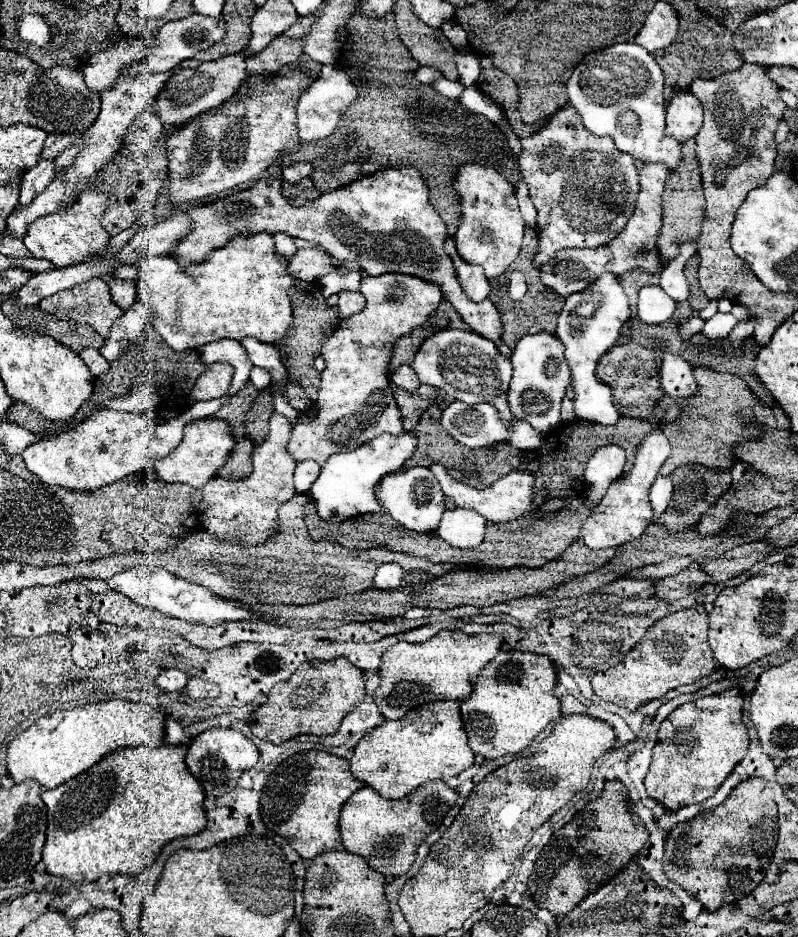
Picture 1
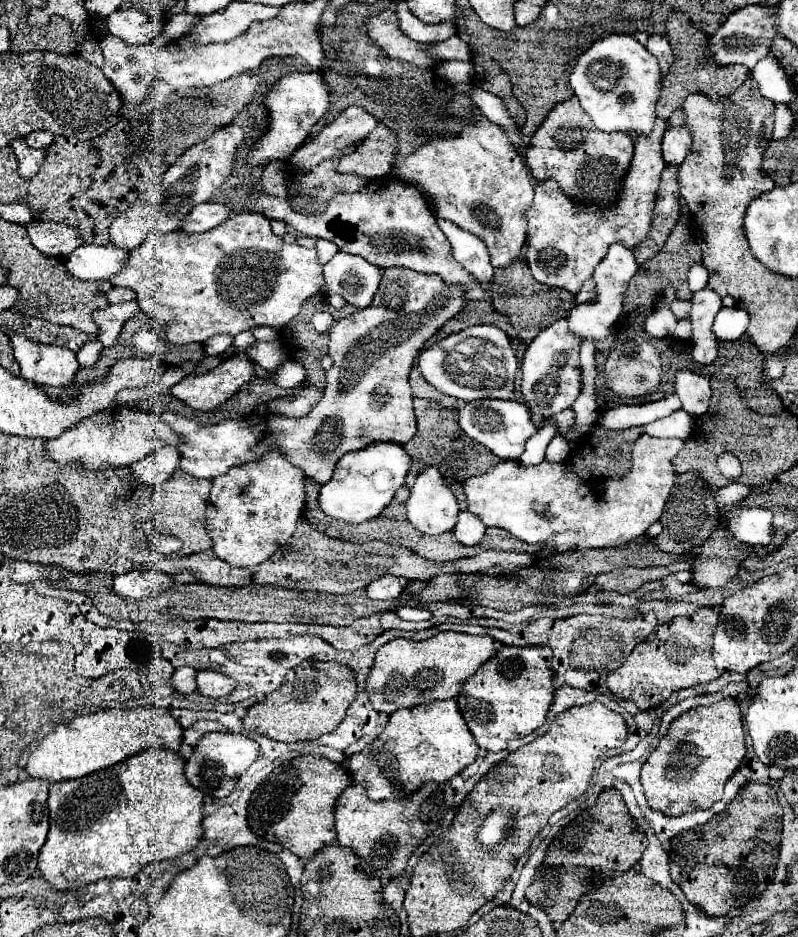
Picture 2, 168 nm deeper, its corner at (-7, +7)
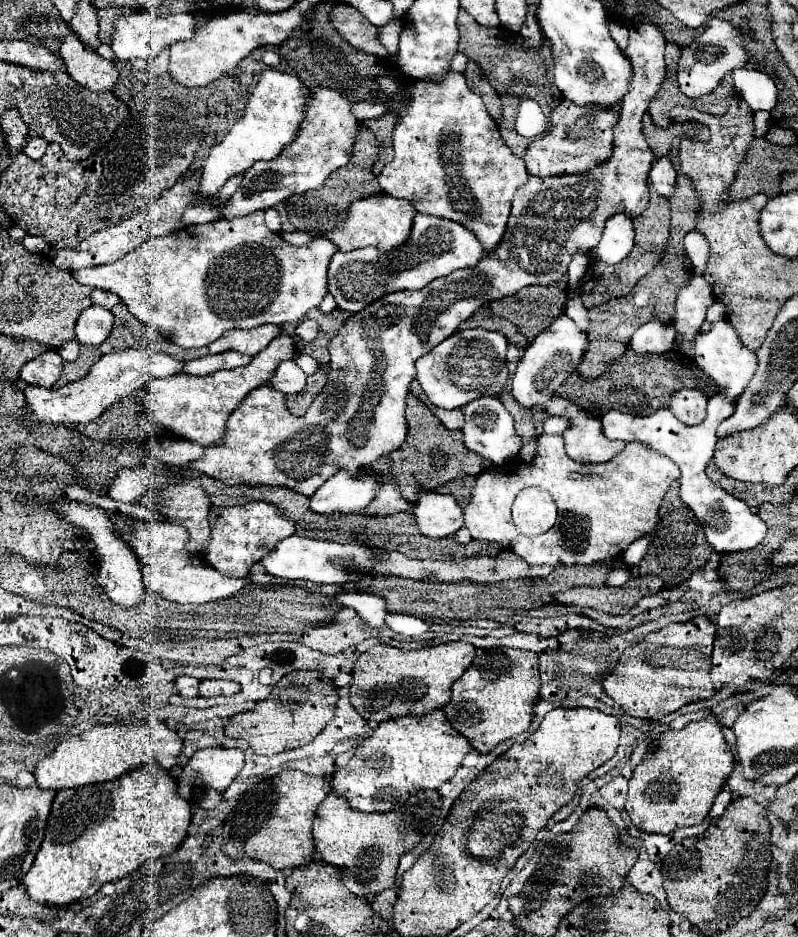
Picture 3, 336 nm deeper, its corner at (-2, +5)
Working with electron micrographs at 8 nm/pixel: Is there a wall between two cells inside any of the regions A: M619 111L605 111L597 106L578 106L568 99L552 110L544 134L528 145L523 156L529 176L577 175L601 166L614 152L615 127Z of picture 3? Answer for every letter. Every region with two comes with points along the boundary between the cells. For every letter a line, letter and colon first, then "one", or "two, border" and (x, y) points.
A: one

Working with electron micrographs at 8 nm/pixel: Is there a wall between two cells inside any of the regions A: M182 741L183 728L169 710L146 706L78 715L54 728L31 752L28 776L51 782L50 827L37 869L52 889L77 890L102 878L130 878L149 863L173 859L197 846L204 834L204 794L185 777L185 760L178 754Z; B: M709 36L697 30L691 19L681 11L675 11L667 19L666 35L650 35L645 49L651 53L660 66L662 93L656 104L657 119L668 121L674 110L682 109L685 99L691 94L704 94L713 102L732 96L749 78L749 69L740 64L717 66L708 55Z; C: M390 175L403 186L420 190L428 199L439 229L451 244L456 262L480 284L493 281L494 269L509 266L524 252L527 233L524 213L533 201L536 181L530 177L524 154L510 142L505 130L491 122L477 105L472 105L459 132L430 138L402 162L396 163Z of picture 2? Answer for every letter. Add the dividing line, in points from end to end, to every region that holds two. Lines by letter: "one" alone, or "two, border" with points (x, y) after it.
A: two, border (177, 753), (165, 747), (150, 747), (89, 775), (51, 783)
B: two, border (666, 35), (665, 37), (671, 48), (673, 60), (663, 79)
C: two, border (436, 217), (449, 219), (475, 235), (486, 246), (490, 264), (494, 268)

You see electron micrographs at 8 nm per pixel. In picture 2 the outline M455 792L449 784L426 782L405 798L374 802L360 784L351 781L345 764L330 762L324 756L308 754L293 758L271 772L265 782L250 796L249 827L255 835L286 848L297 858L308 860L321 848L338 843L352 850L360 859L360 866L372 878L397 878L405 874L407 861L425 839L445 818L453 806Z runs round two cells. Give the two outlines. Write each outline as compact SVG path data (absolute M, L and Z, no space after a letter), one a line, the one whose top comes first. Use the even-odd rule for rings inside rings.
M314 754L293 758L271 772L265 778L265 782L253 792L253 796L250 796L249 827L258 837L263 837L269 842L276 842L297 858L311 859L321 848L337 843L334 823L335 801L339 798L339 794L343 793L343 789L353 785L353 783L345 764L330 762L326 757Z
M426 782L405 798L374 802L360 784L347 786L334 806L337 843L352 850L360 859L360 866L372 878L397 878L405 874L407 861L425 839L445 818L453 806L455 792L449 784Z

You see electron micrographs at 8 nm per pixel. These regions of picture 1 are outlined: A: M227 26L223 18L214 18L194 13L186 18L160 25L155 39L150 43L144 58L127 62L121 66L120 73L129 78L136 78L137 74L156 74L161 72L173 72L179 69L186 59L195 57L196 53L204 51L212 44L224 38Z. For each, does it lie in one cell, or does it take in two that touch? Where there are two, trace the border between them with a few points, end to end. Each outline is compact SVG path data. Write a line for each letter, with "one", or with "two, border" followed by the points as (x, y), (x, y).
A: one

